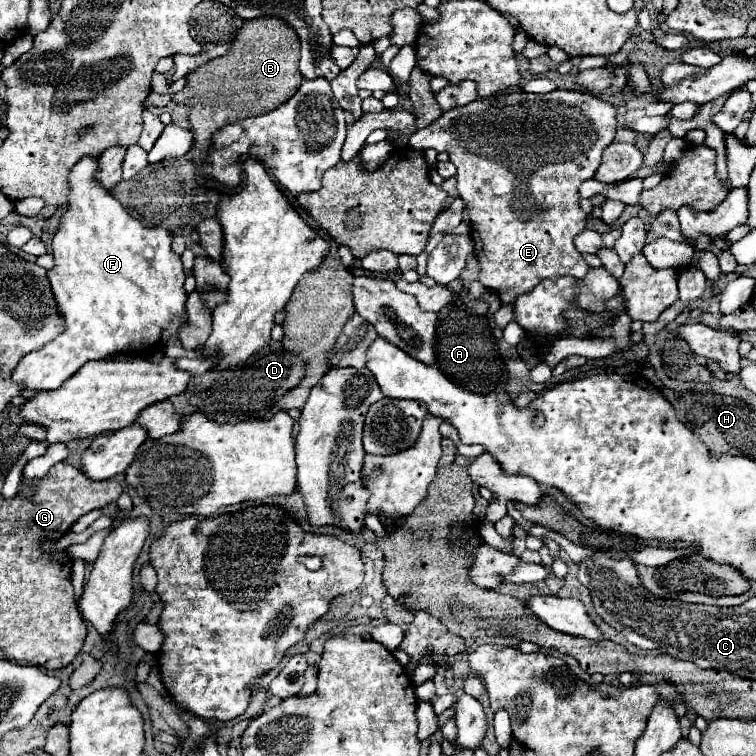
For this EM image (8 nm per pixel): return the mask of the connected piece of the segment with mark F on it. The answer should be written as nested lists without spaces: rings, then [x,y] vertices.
[[[82,158],[80,164],[76,164],[72,170],[70,170],[70,202],[68,202],[68,208],[60,220],[60,228],[52,240],[52,256],[54,256],[54,262],[56,266],[52,270],[48,270],[48,278],[50,278],[50,284],[52,284],[52,290],[56,294],[56,302],[58,302],[58,308],[60,308],[60,314],[66,318],[66,332],[60,334],[56,340],[52,340],[48,346],[44,346],[42,350],[38,352],[32,352],[28,354],[26,358],[20,360],[20,364],[16,366],[16,370],[12,372],[12,376],[16,378],[16,382],[24,384],[26,388],[32,388],[32,390],[56,390],[62,386],[62,382],[66,382],[70,376],[74,376],[86,362],[90,360],[102,360],[104,356],[108,354],[114,354],[114,352],[144,352],[152,346],[164,346],[164,342],[170,338],[170,336],[176,336],[178,334],[178,328],[186,322],[186,292],[184,292],[184,272],[182,272],[182,260],[178,254],[174,254],[170,250],[170,244],[172,244],[172,234],[168,234],[166,230],[162,228],[146,228],[142,226],[136,218],[132,218],[122,206],[118,200],[114,200],[110,196],[110,192],[106,192],[96,180],[94,180],[94,172],[98,170],[98,162],[92,160],[92,158]]]

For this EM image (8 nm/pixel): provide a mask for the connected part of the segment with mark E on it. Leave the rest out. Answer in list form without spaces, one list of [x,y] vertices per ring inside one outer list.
[[[554,90],[548,94],[528,94],[528,92],[508,92],[508,94],[500,94],[500,96],[492,96],[492,98],[480,98],[476,102],[470,102],[466,106],[458,106],[454,110],[444,112],[436,122],[432,122],[430,126],[426,126],[424,130],[418,130],[414,136],[410,136],[408,144],[414,150],[428,150],[434,148],[436,152],[446,152],[450,156],[450,162],[458,168],[456,180],[458,180],[458,196],[464,200],[464,204],[468,206],[470,212],[470,228],[472,228],[472,240],[474,240],[474,252],[476,258],[480,262],[480,276],[478,280],[492,292],[500,294],[502,304],[514,304],[516,298],[520,294],[526,294],[528,290],[532,290],[536,284],[540,284],[544,278],[550,280],[558,280],[562,276],[572,276],[572,278],[584,278],[588,274],[588,264],[584,260],[584,256],[576,250],[574,246],[574,236],[578,236],[584,228],[586,228],[586,214],[580,210],[580,194],[578,188],[584,180],[594,178],[600,160],[602,160],[602,152],[606,150],[606,146],[610,146],[614,142],[616,136],[616,106],[594,98],[590,94],[582,94],[582,92],[568,92],[568,90]]]

